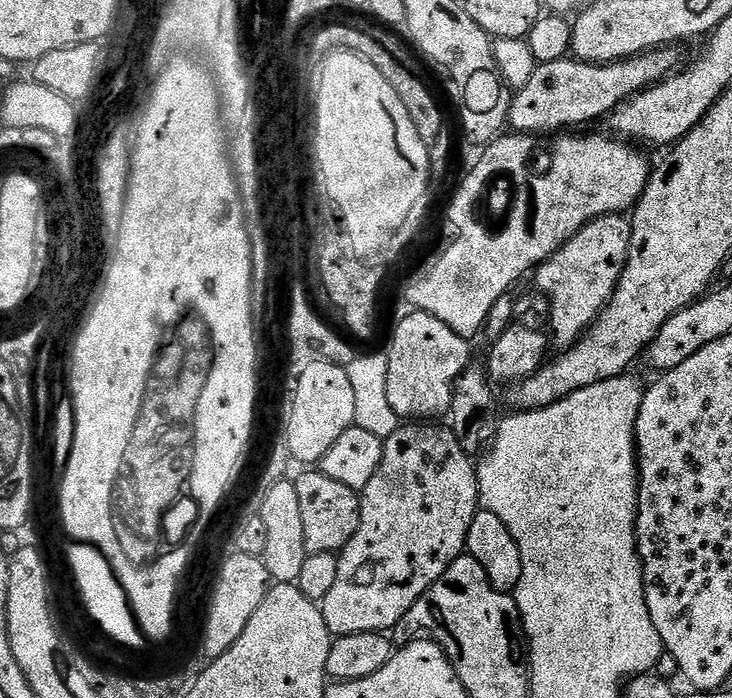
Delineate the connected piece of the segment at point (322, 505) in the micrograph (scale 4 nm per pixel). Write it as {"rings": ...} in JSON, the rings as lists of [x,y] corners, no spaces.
{"rings":[[[304,470],[294,480],[298,490],[298,503],[302,509],[302,526],[306,533],[306,546],[309,552],[341,552],[354,538],[360,521],[360,496],[350,486],[326,478],[318,470]]]}

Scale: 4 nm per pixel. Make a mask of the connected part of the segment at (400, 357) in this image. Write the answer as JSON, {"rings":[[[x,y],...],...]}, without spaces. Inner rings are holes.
{"rings":[[[409,311],[396,326],[386,347],[386,395],[402,420],[426,420],[451,409],[456,379],[471,365],[471,343],[455,334],[441,319],[424,311]]]}

